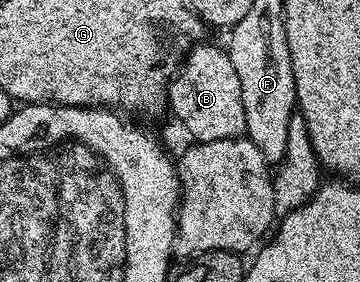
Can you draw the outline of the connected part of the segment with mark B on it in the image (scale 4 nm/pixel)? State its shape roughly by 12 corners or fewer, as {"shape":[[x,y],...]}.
{"shape":[[196,44],[167,87],[195,142],[245,131],[226,49]]}

